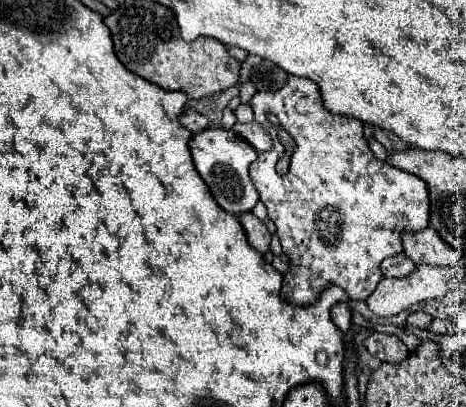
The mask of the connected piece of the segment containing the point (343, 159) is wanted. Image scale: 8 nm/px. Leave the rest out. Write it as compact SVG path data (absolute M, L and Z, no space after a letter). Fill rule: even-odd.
M289 76L283 88L275 92L257 92L251 98L251 108L255 112L255 122L259 122L273 140L271 150L261 152L251 164L249 174L261 202L267 206L267 216L277 226L283 252L291 260L293 270L283 276L281 298L289 304L305 306L319 302L325 288L341 286L349 294L349 300L367 300L383 278L379 264L387 256L403 252L399 240L401 232L423 230L429 226L427 184L415 174L377 160L363 134L363 122L351 116L329 112L313 80ZM269 114L277 118L275 124L269 122ZM283 156L289 156L289 170L281 176L277 174L277 162Z

